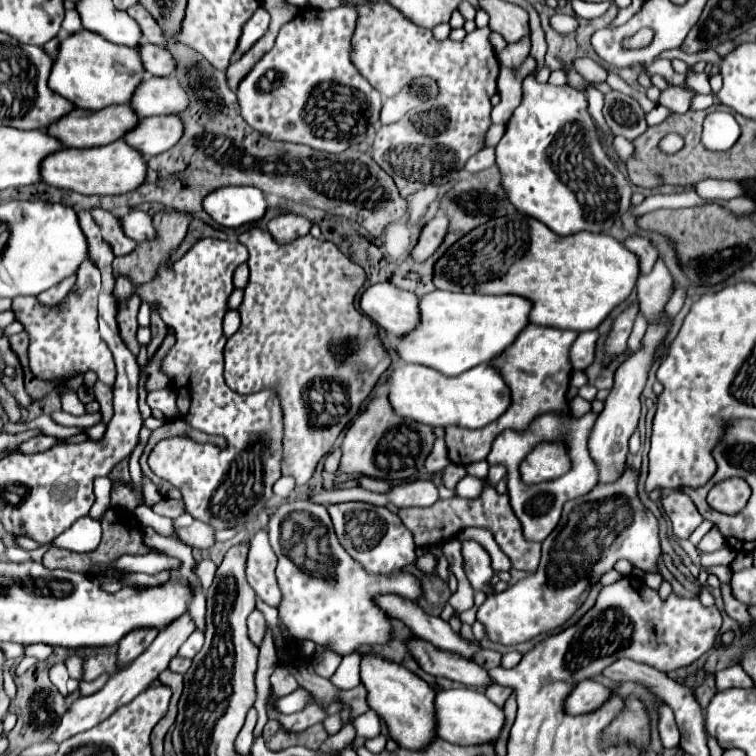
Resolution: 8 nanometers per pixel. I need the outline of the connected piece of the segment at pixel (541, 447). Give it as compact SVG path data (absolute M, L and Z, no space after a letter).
M561 441L537 443L535 451L531 451L519 465L521 479L527 485L557 479L565 475L569 469L571 469L571 457L567 453L565 443Z

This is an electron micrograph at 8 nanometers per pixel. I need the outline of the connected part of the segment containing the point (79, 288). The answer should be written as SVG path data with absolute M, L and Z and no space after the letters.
M83 261L79 271L77 271L77 285L75 291L59 305L55 307L45 307L41 303L37 303L35 297L15 297L13 299L13 309L17 315L17 321L21 321L25 325L25 331L29 333L29 365L31 371L35 373L35 377L39 379L71 379L73 375L81 375L85 371L95 371L99 375L99 381L113 385L115 381L115 363L113 363L113 355L109 351L109 347L101 341L99 337L99 329L97 329L97 295L101 291L101 271L99 267L95 267L95 263L91 261Z

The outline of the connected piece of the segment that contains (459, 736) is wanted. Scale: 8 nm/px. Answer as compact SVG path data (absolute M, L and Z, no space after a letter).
M447 689L439 691L435 697L437 707L437 735L455 745L475 745L475 743L497 743L505 725L505 709L491 703L483 691L477 689Z

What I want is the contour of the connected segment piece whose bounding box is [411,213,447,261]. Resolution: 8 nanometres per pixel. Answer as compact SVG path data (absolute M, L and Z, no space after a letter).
M437 213L435 219L431 219L423 231L421 231L421 237L419 237L419 243L417 247L413 249L411 257L415 261L425 261L429 259L437 247L443 243L443 235L447 235L447 215L443 213Z

